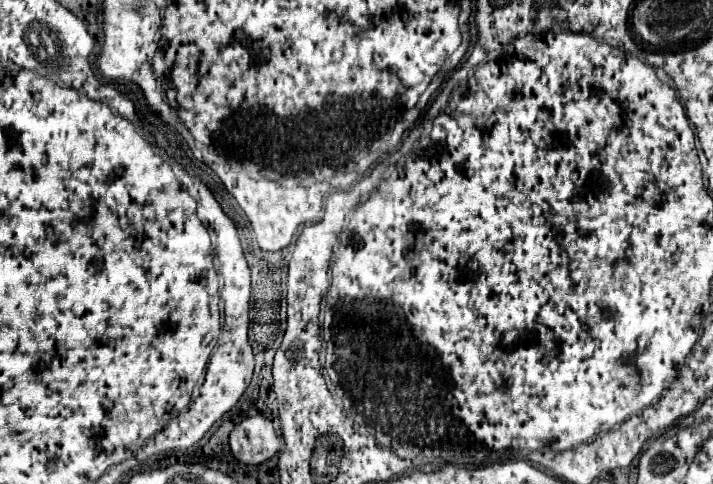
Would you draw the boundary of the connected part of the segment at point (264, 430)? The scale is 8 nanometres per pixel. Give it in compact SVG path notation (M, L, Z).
M248 416L230 432L232 454L244 464L262 464L280 450L280 438L266 416Z

